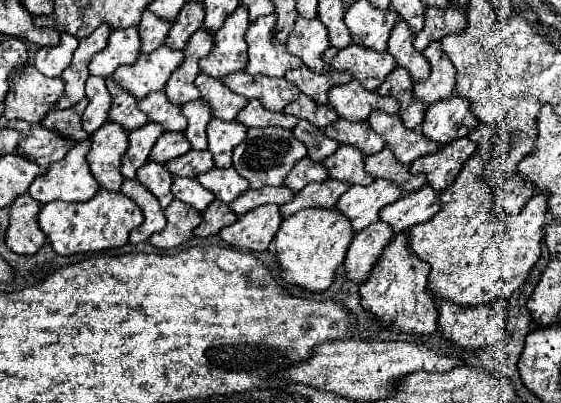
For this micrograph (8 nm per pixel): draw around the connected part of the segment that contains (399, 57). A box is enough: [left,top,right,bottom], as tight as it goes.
[387,20,431,82]

